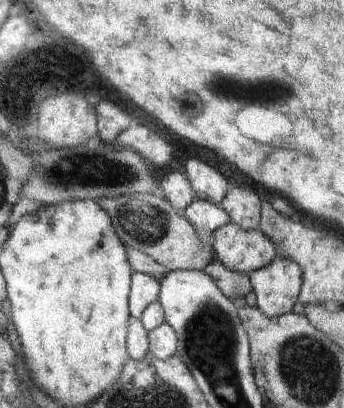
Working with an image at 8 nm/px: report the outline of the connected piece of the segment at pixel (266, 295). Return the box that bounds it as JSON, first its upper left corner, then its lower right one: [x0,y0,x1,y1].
[248,255,304,318]

